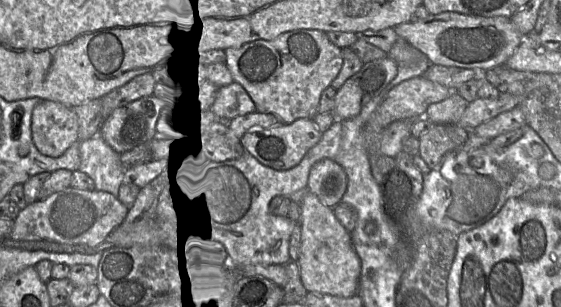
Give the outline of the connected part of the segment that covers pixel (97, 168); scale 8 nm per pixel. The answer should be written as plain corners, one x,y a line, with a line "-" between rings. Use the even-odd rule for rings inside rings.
97,135
80,142
80,159
79,171
93,180
95,190
117,197
124,175
120,154

